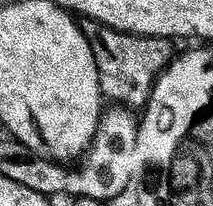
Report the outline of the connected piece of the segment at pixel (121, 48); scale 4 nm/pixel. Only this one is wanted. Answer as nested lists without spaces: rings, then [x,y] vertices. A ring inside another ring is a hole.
[[[85,21],[82,27],[94,52],[94,60],[98,64],[101,95],[107,101],[109,98],[109,103],[119,104],[125,108],[147,107],[156,81],[174,61],[173,43],[167,38],[123,34],[114,28],[103,26],[100,22]]]

